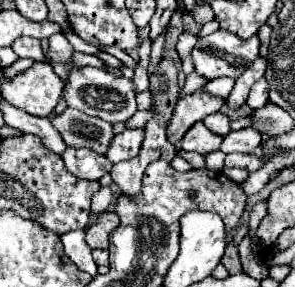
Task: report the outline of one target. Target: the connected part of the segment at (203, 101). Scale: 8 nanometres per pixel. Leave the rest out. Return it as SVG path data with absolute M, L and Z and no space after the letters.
M194 91L192 95L182 97L176 103L174 113L168 121L168 129L166 129L168 141L178 143L194 123L202 121L210 113L220 111L222 105L224 105L224 101L220 97L212 97L212 95L202 93L202 91Z

